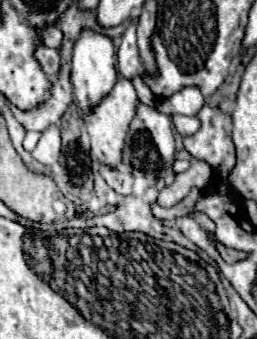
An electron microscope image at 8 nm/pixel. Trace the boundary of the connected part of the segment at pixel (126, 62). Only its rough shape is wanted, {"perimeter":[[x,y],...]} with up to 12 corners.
{"perimeter":[[137,23],[123,33],[117,51],[119,75],[133,79],[141,71]]}

